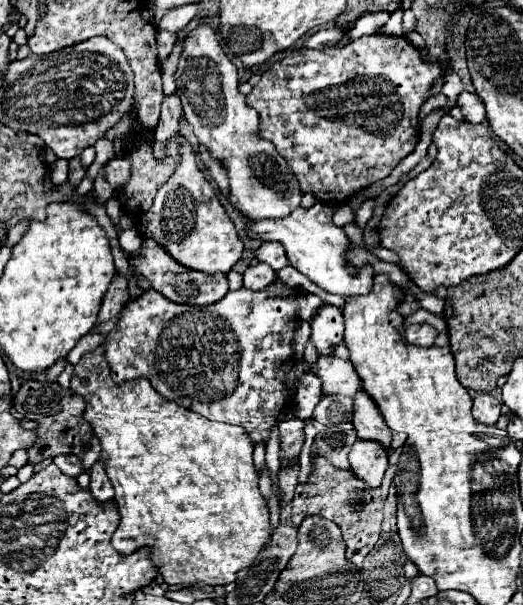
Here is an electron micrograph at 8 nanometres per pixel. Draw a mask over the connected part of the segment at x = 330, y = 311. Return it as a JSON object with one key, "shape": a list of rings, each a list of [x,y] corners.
{"shape":[[[323,304],[311,320],[311,342],[321,356],[331,358],[335,346],[343,342],[343,312],[331,304]]]}

